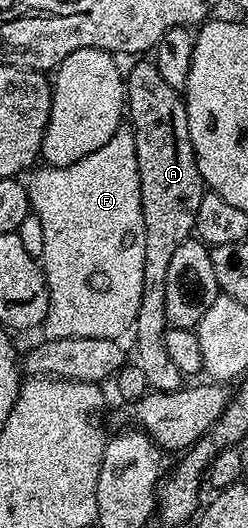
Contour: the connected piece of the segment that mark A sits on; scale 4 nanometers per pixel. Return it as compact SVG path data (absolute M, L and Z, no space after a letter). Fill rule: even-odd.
M142 57L125 76L125 106L128 108L128 126L134 132L134 148L138 162L140 177L140 201L144 213L144 289L140 292L140 309L136 309L136 317L132 328L134 335L134 351L132 347L133 366L139 367L148 377L150 391L180 391L184 386L184 376L176 365L172 365L172 357L168 357L168 349L164 345L167 329L166 306L164 305L164 288L168 282L168 265L176 249L184 245L194 235L196 209L200 209L200 197L204 193L202 174L196 165L196 157L190 140L188 115L183 96L160 77L157 62Z

